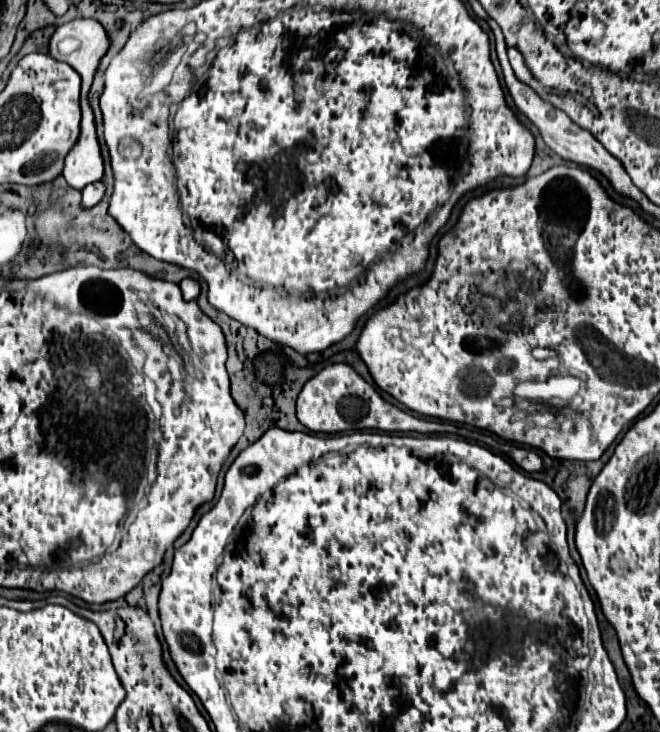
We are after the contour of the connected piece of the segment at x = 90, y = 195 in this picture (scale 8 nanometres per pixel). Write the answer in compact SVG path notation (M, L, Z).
M102 180L92 182L90 186L86 186L86 188L82 190L82 204L84 204L86 208L96 206L96 204L104 198L104 194L106 194L106 186L104 186L104 182L102 182Z

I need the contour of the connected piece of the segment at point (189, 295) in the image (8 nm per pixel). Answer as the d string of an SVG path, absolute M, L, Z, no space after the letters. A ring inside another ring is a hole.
M186 278L180 282L180 288L182 288L182 294L186 300L196 300L198 294L200 294L200 284L194 280L194 278Z

